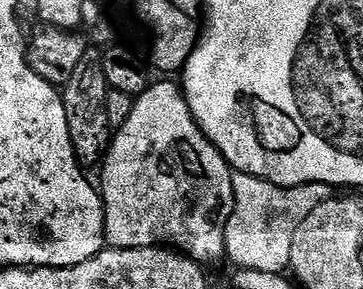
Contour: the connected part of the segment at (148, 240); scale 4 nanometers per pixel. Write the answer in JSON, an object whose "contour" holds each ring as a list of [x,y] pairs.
{"contour":[[[171,79],[159,80],[150,85],[141,96],[135,98],[135,106],[129,119],[125,119],[123,126],[114,130],[111,147],[107,150],[107,156],[101,165],[101,170],[103,169],[101,196],[103,198],[103,227],[106,244],[116,249],[170,247],[200,263],[219,260],[222,262],[225,257],[225,227],[229,223],[229,215],[233,215],[233,203],[235,202],[233,199],[233,179],[231,178],[233,170],[219,153],[219,148],[204,135],[201,127],[193,119],[193,115],[189,111],[189,103],[183,97],[182,88],[176,82],[174,85]]]}

